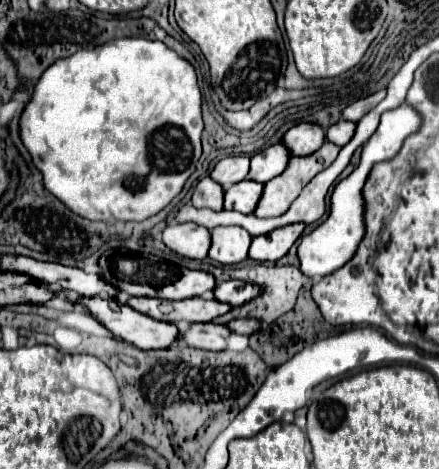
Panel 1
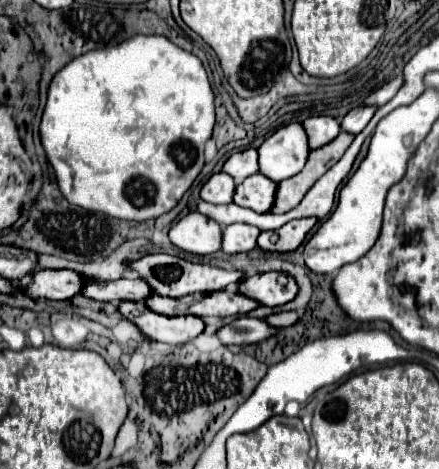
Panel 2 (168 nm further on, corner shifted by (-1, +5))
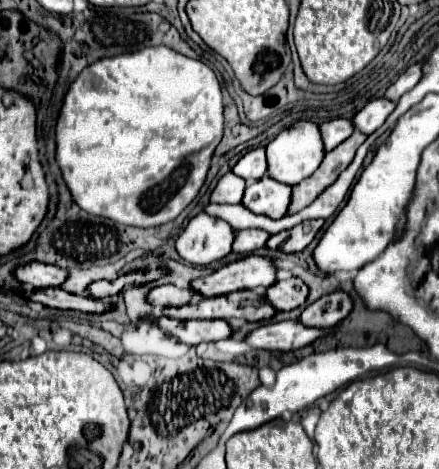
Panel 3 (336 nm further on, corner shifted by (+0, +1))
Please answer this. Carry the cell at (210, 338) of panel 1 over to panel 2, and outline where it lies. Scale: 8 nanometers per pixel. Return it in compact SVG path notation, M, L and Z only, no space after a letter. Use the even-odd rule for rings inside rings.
M237 317L229 325L221 327L217 331L217 339L223 345L249 345L259 343L275 333L273 327L267 327L263 319L251 319L251 317Z

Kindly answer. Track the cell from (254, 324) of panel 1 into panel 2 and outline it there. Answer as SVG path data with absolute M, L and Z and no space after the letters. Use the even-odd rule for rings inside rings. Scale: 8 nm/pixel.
M289 311L289 313L275 313L275 315L269 315L265 317L265 323L275 327L275 329L281 329L281 327L287 327L287 325L293 325L297 321L297 313Z

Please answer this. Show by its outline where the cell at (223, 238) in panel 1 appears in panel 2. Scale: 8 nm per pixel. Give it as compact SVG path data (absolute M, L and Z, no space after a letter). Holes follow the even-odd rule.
M233 223L227 225L223 229L223 245L221 251L227 255L235 255L235 253L247 253L251 249L257 247L257 237L259 237L259 229L251 227L247 223Z

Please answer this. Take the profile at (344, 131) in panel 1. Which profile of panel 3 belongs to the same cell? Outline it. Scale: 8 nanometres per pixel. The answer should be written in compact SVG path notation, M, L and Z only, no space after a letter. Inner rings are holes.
M386 97L374 99L354 117L354 127L360 129L362 133L370 135L386 121L386 117L394 111L394 107L396 107L396 103L386 99Z

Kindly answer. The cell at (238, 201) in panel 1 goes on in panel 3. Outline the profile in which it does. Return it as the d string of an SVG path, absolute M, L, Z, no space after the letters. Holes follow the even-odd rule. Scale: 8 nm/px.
M262 177L246 187L242 203L258 215L280 219L286 215L290 205L292 187L274 181L272 177Z

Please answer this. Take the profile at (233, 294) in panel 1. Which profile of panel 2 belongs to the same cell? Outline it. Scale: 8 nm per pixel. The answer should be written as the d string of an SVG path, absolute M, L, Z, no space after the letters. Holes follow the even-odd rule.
M257 273L253 277L245 277L245 281L239 281L239 293L261 305L277 307L295 297L297 285L287 273Z

